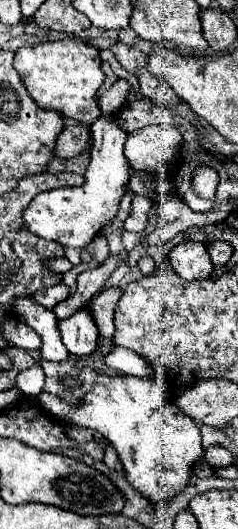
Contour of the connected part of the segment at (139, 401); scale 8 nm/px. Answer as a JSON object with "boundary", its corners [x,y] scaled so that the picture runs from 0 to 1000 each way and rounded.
{"boundary":[[[433,709],[332,769],[290,769],[206,743],[172,743],[164,762],[248,792],[424,815],[483,845],[534,909],[660,955],[702,955],[710,943],[794,913],[803,883],[853,864],[853,849],[828,800],[794,784],[769,784],[769,777],[702,754],[702,743],[676,739],[634,713]]]}

